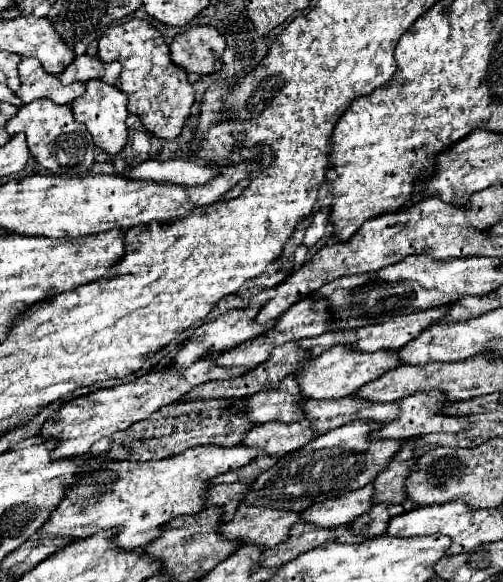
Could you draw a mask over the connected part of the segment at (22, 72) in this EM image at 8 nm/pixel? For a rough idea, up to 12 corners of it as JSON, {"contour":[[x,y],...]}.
{"contour":[[37,58],[19,64],[17,96],[27,104],[49,98],[71,104],[85,92],[83,82],[69,86],[47,74]]}

